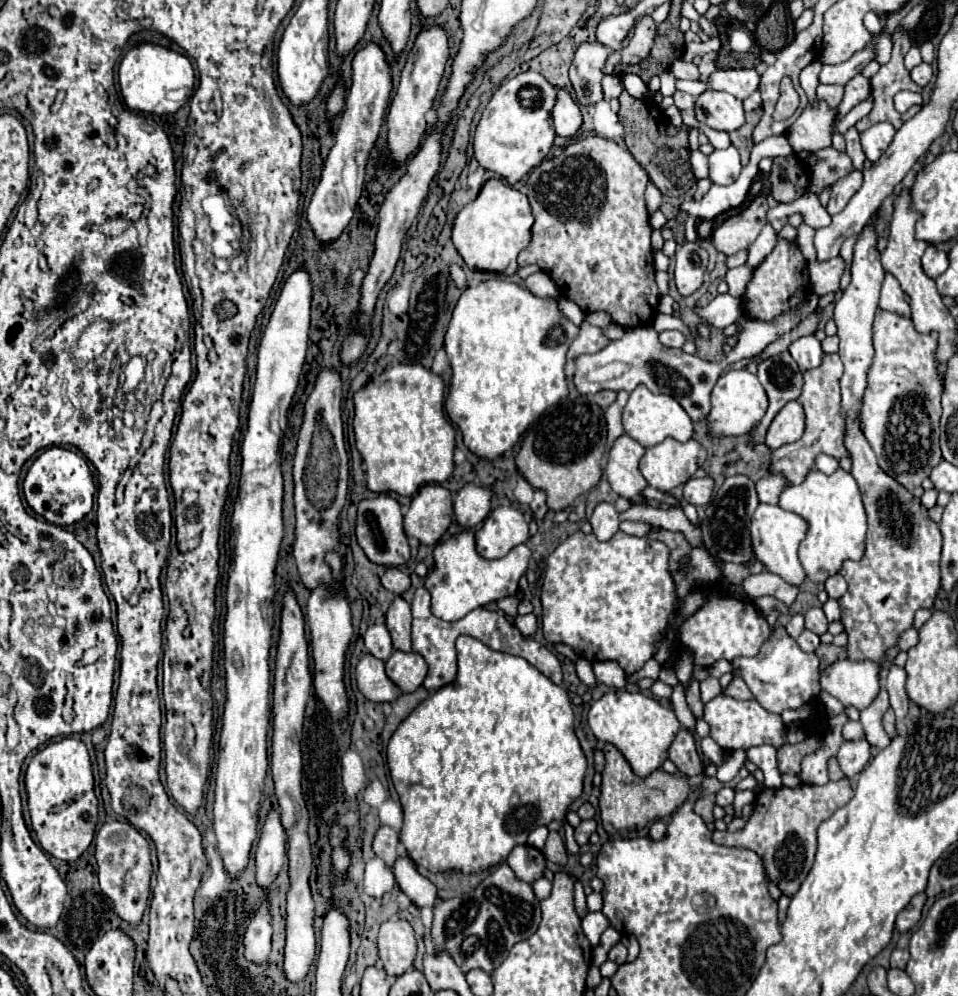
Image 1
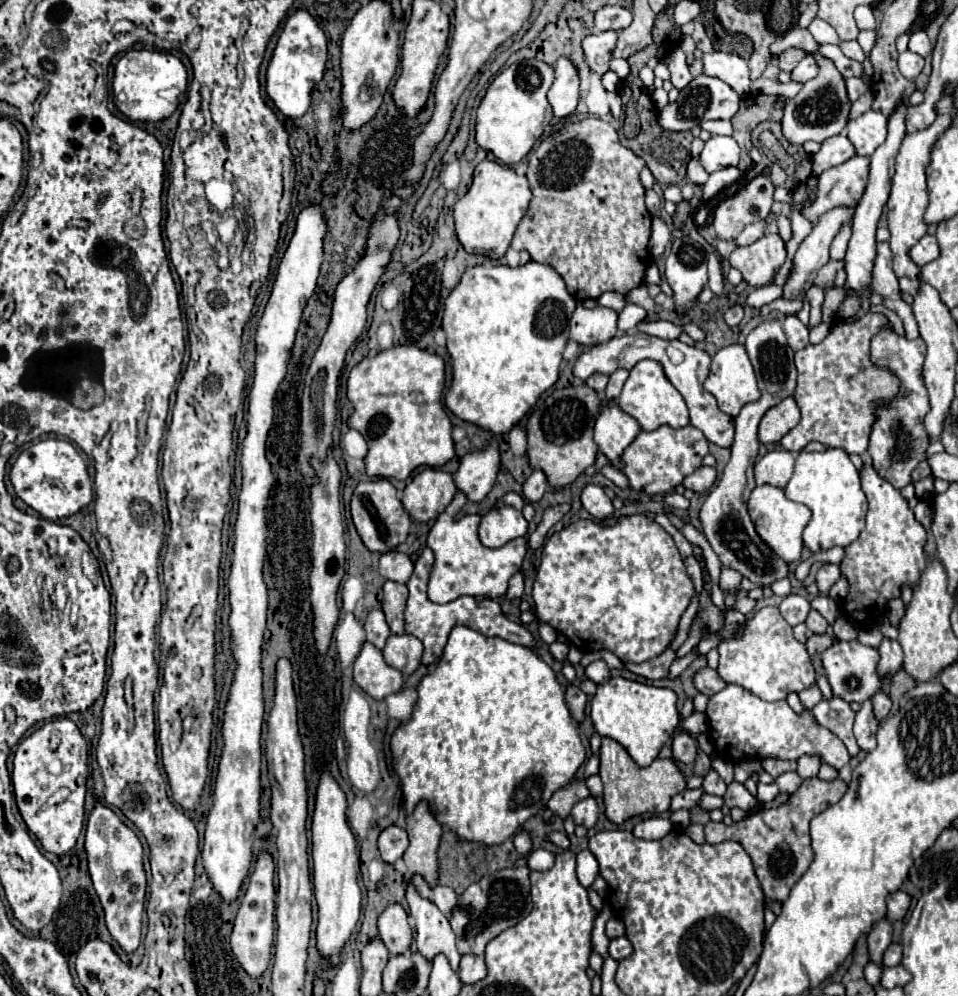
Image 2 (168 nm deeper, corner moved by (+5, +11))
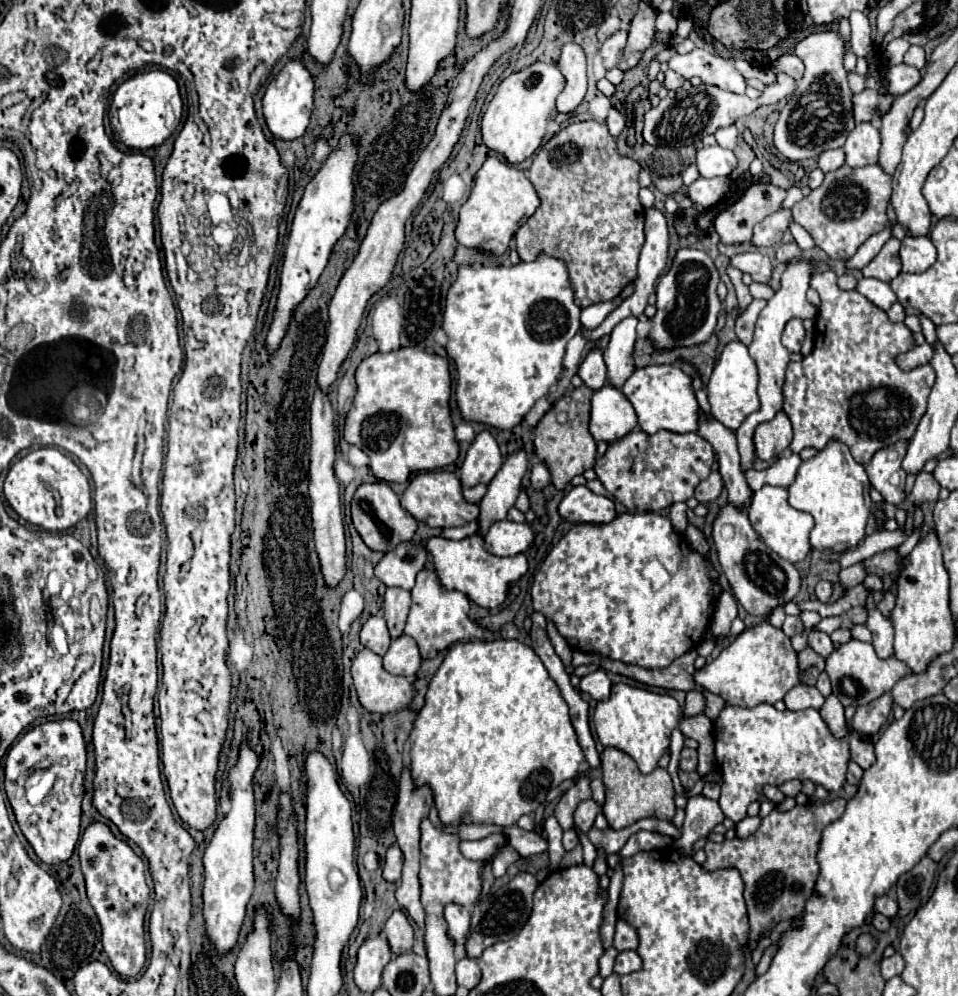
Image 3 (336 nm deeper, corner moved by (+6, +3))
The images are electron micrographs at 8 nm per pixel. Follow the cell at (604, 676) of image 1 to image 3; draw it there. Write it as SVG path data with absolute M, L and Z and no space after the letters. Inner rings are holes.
M597 669L595 673L589 673L589 675L581 677L579 687L581 687L581 691L589 693L595 701L603 701L603 699L609 697L611 679L607 677L607 673L603 669Z

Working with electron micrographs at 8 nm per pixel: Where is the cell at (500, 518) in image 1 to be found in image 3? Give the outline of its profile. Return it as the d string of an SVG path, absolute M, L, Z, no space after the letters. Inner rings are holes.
M509 519L495 521L485 535L485 549L499 557L511 557L523 553L533 543L533 531L527 523L515 523Z

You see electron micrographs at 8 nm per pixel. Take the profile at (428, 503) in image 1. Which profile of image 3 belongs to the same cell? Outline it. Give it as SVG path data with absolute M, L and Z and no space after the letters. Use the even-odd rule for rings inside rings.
M449 471L439 473L417 473L405 493L401 495L401 507L411 513L417 521L423 521L427 527L457 527L465 525L479 517L479 507L475 503L467 503L461 495L459 479Z

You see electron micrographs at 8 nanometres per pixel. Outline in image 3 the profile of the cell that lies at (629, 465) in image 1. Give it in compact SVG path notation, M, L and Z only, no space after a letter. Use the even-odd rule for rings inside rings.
M611 385L595 391L591 397L591 435L607 445L623 439L637 427L635 411L623 393Z

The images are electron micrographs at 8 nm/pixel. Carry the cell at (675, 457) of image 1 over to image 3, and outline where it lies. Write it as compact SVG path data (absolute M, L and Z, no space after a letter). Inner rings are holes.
M641 429L631 431L627 437L609 445L607 453L597 459L595 473L603 487L621 501L629 511L661 511L677 501L693 497L695 485L711 473L715 461L713 447L697 433L671 433L659 431L647 435Z

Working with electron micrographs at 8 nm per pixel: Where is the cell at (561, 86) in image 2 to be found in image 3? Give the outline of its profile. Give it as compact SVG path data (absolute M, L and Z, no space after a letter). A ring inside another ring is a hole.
M575 43L565 45L561 59L557 61L559 71L565 77L565 87L557 97L557 111L571 113L583 101L587 91L587 73L585 73L585 55L583 49Z

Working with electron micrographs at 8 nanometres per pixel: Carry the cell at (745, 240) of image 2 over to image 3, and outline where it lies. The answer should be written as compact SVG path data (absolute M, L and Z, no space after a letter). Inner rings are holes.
M779 209L777 213L765 217L759 225L753 229L753 239L751 245L763 249L763 247L773 247L781 241L785 229L791 223L791 211L789 209Z

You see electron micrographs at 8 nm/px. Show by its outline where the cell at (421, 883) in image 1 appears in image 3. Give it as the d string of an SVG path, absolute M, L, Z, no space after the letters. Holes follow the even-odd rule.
M447 903L447 905L445 905L445 911L443 911L443 917L445 917L445 921L447 921L449 933L453 935L455 943L457 943L457 945L463 945L463 943L465 943L465 937L467 937L467 933L469 933L469 921L471 921L469 911L467 911L463 905Z

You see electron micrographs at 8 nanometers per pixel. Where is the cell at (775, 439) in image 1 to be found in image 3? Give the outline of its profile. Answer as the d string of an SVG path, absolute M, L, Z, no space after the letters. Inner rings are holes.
M779 411L775 415L775 419L761 423L755 429L755 439L753 439L755 455L759 459L765 459L765 461L779 457L781 451L785 451L789 447L791 439L793 439L791 421L783 411Z

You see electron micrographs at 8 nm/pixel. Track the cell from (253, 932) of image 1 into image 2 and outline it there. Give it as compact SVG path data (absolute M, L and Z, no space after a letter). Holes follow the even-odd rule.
M262 853L254 865L254 873L250 875L250 885L248 891L240 903L232 937L230 937L230 947L242 969L252 977L260 979L264 971L268 969L270 955L272 955L272 941L274 941L274 861L270 853Z

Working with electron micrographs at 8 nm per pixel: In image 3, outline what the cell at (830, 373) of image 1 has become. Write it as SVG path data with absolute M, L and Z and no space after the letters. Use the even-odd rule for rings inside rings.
M833 271L815 273L811 279L811 287L821 297L819 317L815 319L815 347L811 355L803 357L803 361L789 363L787 381L783 387L783 411L791 419L795 433L789 451L799 453L805 447L823 449L829 441L837 439L849 447L857 463L867 465L875 451L893 445L899 439L913 437L919 419L927 411L927 397L935 381L935 371L931 369L931 365L921 365L913 371L901 371L895 365L895 355L913 349L911 331L903 323L891 323L887 313L875 307L861 293L839 289L837 275Z

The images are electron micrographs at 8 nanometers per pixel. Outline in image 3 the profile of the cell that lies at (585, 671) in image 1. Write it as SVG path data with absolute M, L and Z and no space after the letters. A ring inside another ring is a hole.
M617 683L611 687L611 697L597 703L593 711L593 723L603 747L625 751L635 759L641 773L649 773L657 767L657 761L669 749L671 731L679 725L679 713L681 707L671 695L659 695L625 683Z

